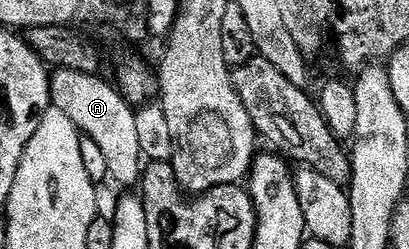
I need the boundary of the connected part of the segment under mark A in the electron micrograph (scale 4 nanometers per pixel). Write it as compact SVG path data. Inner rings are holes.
M57 69L51 74L53 108L62 111L89 140L98 143L106 156L109 176L124 184L141 180L144 156L139 146L138 123L135 108L119 90L104 81L103 76L91 73Z

